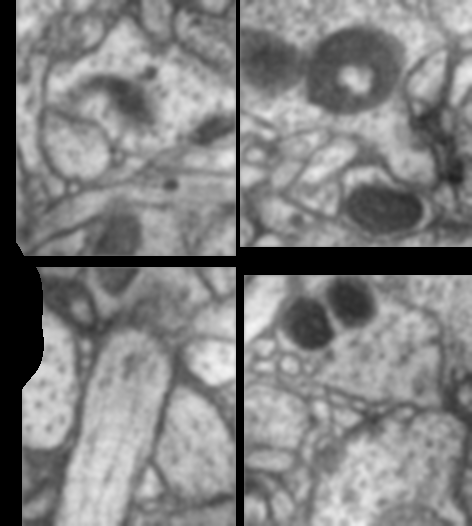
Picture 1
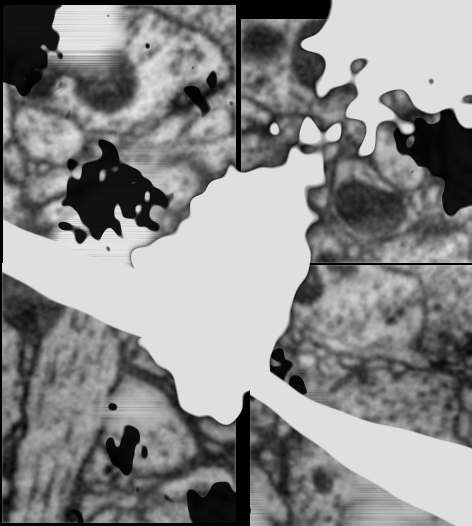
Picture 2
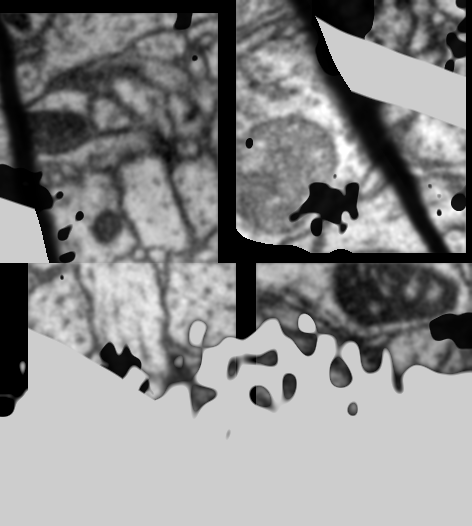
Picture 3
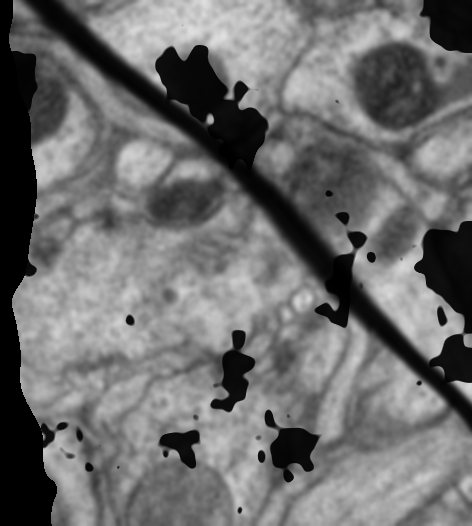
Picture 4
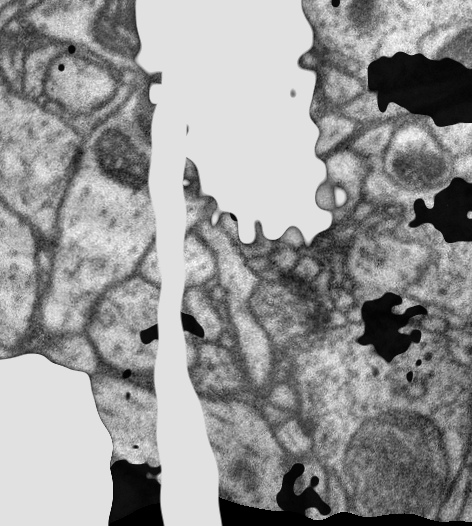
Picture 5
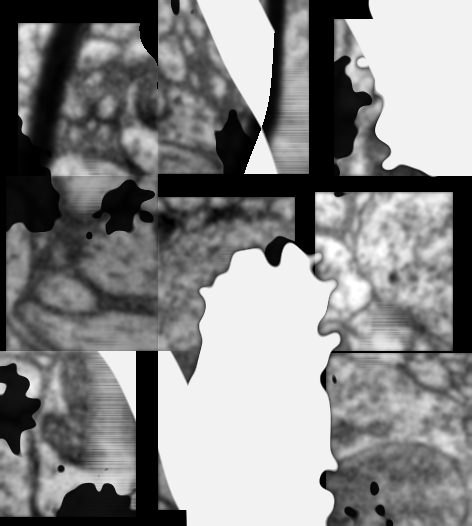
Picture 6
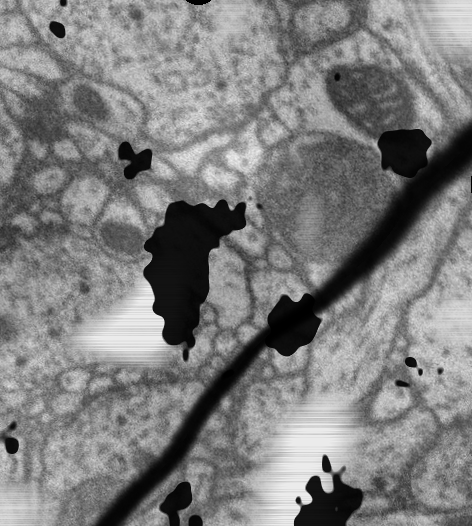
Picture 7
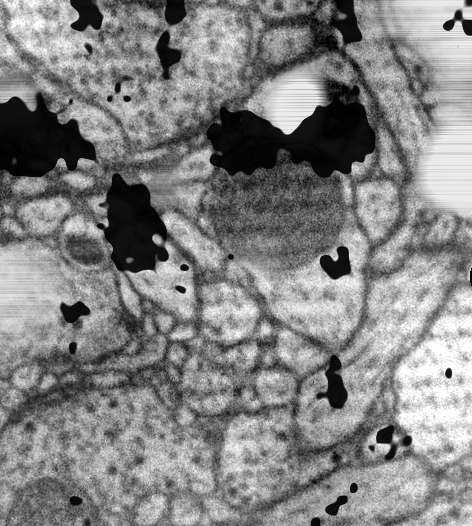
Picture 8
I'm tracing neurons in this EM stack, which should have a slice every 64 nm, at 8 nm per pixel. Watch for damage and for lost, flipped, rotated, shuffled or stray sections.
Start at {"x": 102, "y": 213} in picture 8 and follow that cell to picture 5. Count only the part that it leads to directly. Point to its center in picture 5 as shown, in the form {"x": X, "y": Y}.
{"x": 371, "y": 143}

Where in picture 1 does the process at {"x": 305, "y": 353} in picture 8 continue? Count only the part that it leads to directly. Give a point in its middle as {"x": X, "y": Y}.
{"x": 215, "y": 363}

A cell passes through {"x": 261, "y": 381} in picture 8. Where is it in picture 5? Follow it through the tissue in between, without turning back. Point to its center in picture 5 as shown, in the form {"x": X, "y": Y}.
{"x": 197, "y": 304}

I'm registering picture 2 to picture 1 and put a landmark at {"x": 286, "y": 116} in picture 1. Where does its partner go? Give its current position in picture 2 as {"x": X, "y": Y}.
{"x": 279, "y": 98}

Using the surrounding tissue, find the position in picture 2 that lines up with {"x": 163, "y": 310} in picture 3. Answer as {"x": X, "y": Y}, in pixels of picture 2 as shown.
{"x": 27, "y": 400}

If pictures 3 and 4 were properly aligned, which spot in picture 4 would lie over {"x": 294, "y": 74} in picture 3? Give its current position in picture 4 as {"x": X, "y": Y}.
{"x": 180, "y": 416}

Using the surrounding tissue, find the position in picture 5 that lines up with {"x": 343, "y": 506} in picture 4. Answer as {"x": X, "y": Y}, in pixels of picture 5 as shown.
{"x": 245, "y": 454}

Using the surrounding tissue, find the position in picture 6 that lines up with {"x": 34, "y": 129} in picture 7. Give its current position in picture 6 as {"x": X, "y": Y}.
{"x": 107, "y": 124}

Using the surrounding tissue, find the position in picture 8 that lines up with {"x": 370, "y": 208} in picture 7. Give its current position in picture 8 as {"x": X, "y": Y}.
{"x": 314, "y": 209}

